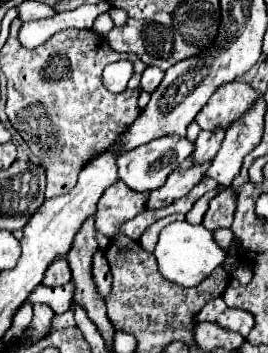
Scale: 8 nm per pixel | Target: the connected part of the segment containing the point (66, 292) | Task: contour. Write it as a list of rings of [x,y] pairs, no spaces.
[[[68,282],[68,284],[60,286],[60,288],[48,288],[48,286],[42,286],[42,284],[40,284],[40,288],[36,286],[34,292],[30,292],[28,300],[30,300],[32,304],[36,304],[36,302],[48,304],[56,314],[62,314],[62,312],[66,312],[66,310],[70,308],[72,296],[74,296],[74,286],[72,286],[72,282]]]

